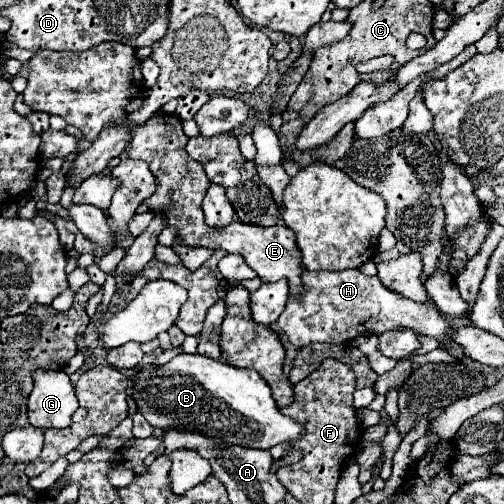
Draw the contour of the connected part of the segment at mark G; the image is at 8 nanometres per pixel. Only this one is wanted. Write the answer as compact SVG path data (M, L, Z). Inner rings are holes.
M37 370L27 400L29 422L35 428L67 428L77 410L77 396L63 370Z

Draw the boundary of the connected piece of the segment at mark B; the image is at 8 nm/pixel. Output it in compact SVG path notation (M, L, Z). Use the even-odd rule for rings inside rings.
M181 352L163 366L147 364L133 368L131 398L145 420L163 432L191 430L215 440L261 450L293 442L303 432L295 420L277 410L269 384L255 370L235 368L199 354Z

